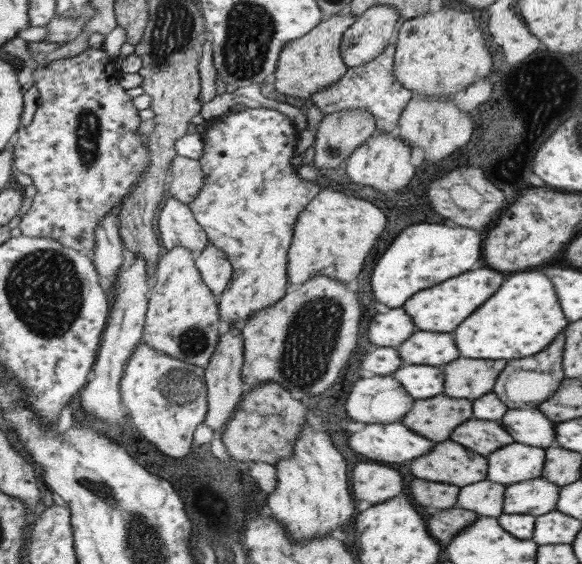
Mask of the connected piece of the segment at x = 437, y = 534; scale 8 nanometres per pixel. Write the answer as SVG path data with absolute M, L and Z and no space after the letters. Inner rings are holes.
M448 508L448 510L442 510L434 516L430 516L426 522L426 528L436 540L450 542L450 538L456 532L460 532L466 524L470 524L474 520L474 516L476 516L474 512L468 512L462 508Z

